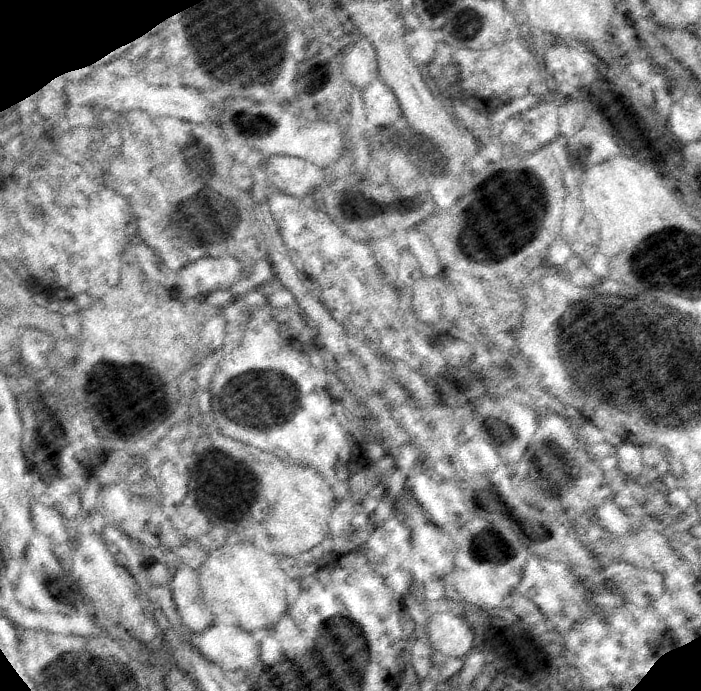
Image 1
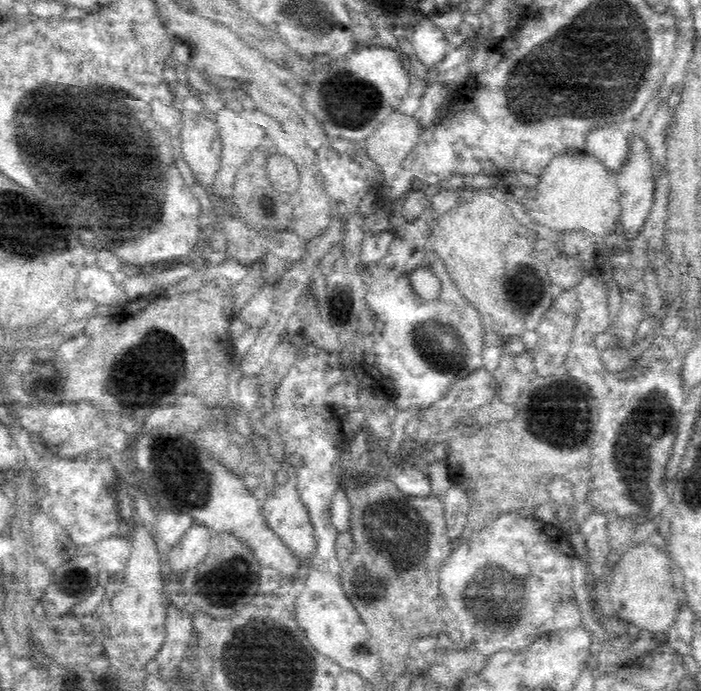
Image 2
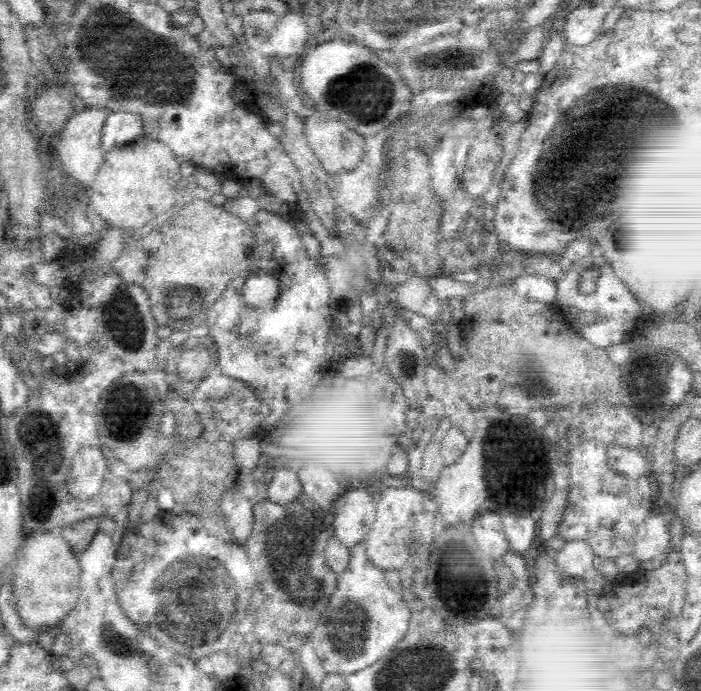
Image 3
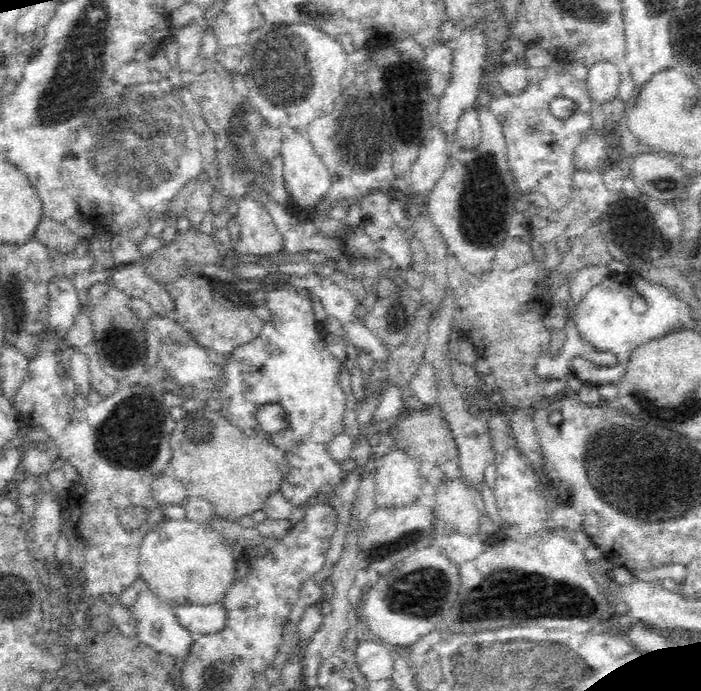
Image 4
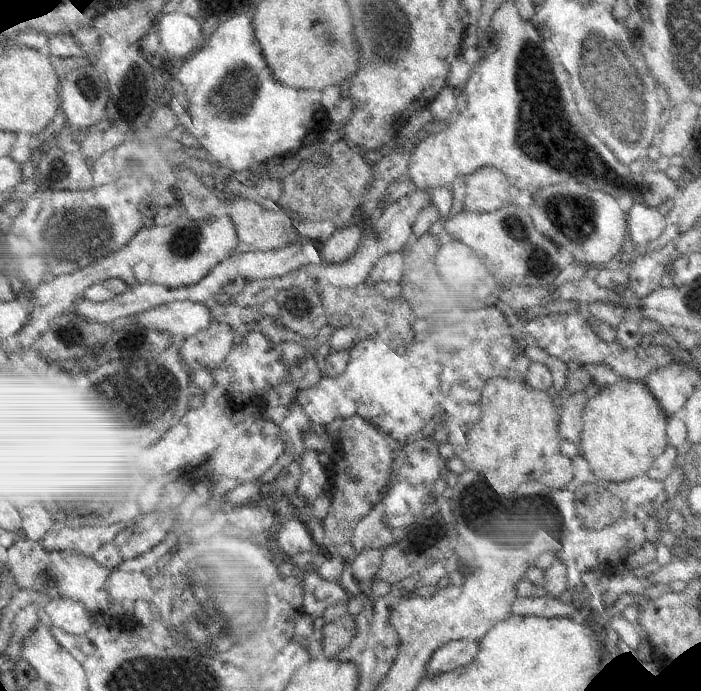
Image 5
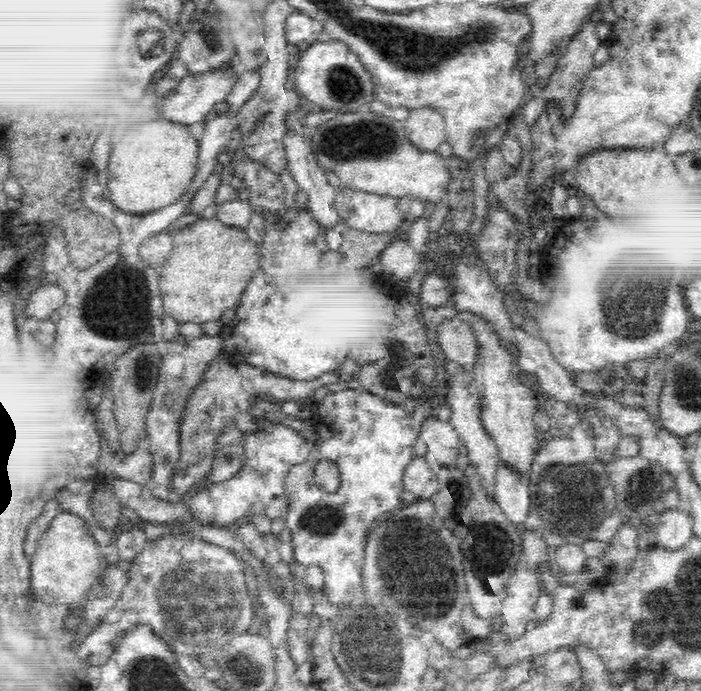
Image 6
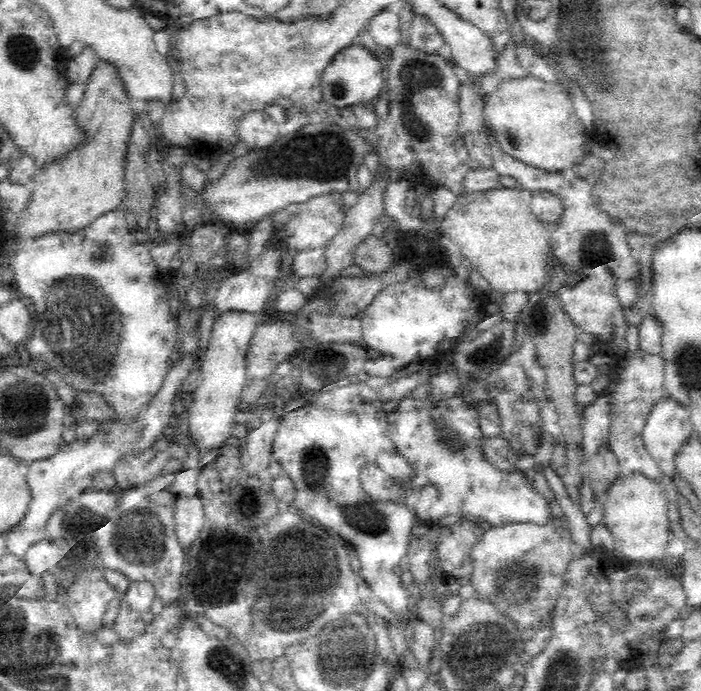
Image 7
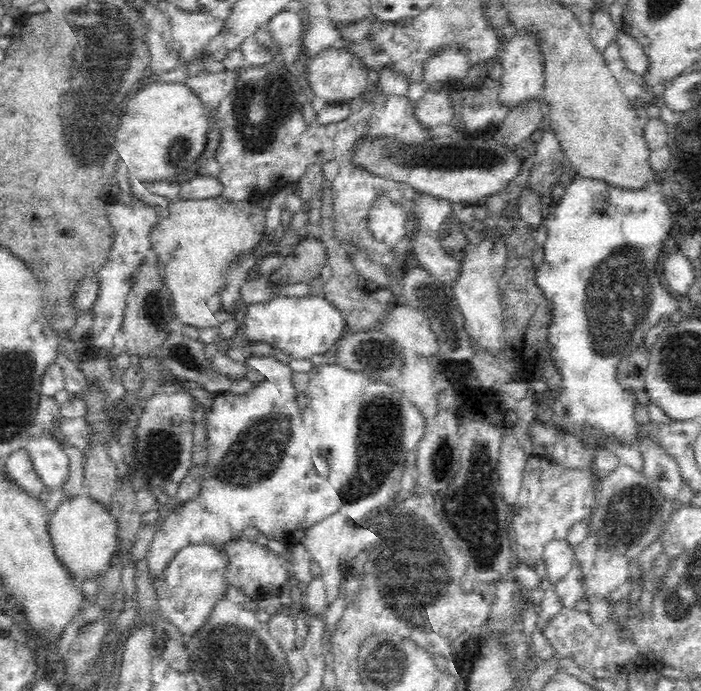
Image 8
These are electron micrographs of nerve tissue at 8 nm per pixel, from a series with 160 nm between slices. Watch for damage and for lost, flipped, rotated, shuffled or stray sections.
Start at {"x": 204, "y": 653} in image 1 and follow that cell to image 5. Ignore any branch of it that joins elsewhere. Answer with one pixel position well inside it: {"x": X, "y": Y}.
{"x": 669, "y": 387}

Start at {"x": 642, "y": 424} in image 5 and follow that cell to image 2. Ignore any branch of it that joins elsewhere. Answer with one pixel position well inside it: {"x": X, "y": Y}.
{"x": 578, "y": 197}

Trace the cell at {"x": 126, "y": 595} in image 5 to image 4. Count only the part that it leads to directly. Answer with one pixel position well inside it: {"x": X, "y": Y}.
{"x": 188, "y": 38}

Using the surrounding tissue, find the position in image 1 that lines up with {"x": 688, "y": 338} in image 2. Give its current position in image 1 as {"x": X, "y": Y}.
{"x": 58, "y": 539}

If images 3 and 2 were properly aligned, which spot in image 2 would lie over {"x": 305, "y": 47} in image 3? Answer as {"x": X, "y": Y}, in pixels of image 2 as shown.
{"x": 406, "y": 51}

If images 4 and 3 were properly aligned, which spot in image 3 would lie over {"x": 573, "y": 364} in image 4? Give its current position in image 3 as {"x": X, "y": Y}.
{"x": 562, "y": 272}

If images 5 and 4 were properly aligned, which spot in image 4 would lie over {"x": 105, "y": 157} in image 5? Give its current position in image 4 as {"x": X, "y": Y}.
{"x": 594, "y": 182}

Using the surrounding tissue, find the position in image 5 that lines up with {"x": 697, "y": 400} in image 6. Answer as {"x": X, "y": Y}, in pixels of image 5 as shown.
{"x": 93, "y": 77}

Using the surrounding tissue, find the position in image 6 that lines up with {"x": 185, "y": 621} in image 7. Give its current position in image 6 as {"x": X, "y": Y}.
{"x": 523, "y": 588}

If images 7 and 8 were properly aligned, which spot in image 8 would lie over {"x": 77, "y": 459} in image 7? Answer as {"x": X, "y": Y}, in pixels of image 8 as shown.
{"x": 640, "y": 426}

